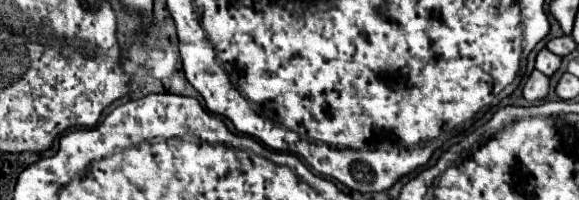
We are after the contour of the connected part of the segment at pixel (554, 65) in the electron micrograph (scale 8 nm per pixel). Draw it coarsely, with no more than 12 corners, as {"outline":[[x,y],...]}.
{"outline":[[542,49],[536,55],[536,69],[552,75],[560,57]]}

